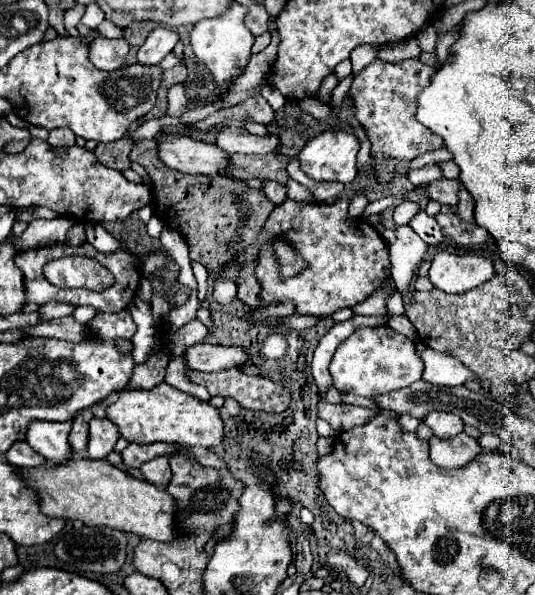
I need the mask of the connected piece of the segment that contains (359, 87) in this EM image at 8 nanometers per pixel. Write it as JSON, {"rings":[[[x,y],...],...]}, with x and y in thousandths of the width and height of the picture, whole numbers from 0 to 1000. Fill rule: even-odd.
{"rings":[[[759,99],[748,106],[692,106],[654,146],[654,160],[665,170],[665,200],[684,217],[695,240],[695,264],[707,274],[714,264],[770,267],[770,250],[819,250],[826,244],[804,217],[778,203],[778,173],[785,153],[804,139],[811,116],[789,109],[781,99]]]}

